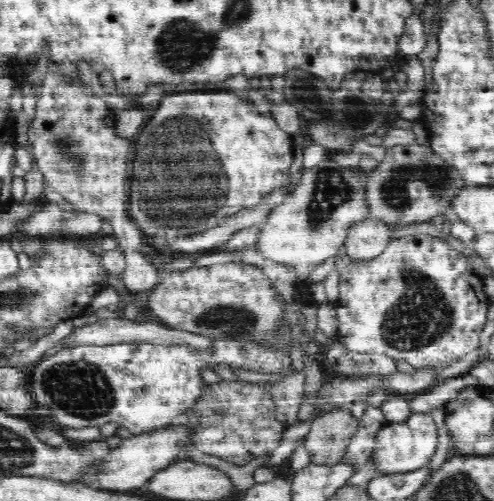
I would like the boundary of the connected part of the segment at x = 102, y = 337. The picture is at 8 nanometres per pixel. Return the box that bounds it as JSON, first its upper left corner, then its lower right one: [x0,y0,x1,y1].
[63,317,211,351]

